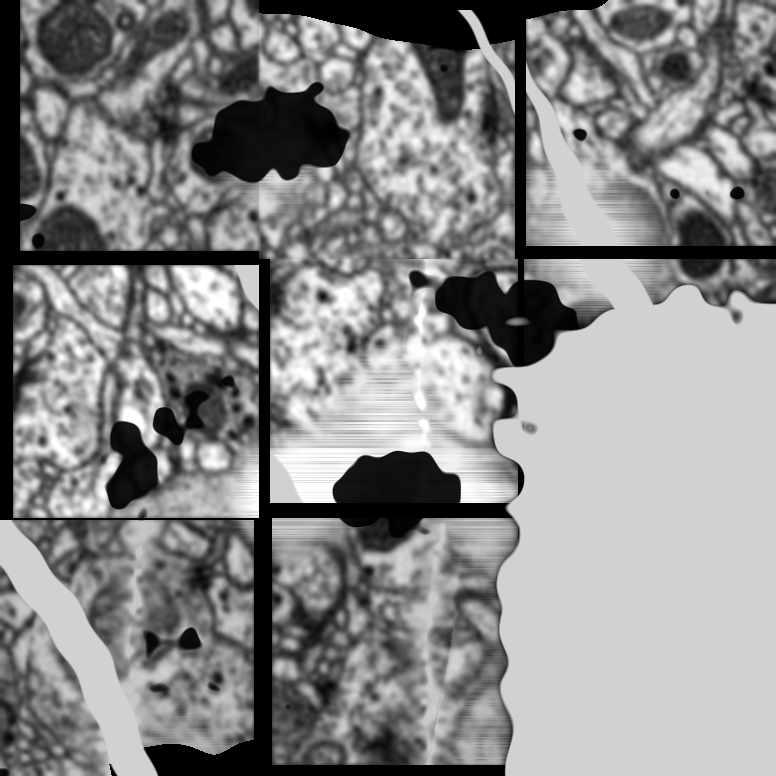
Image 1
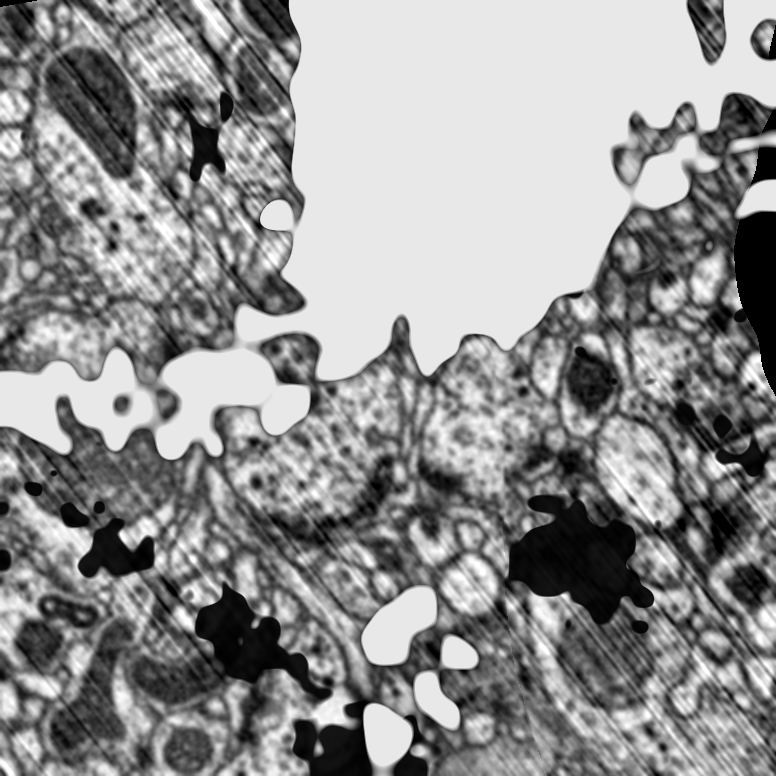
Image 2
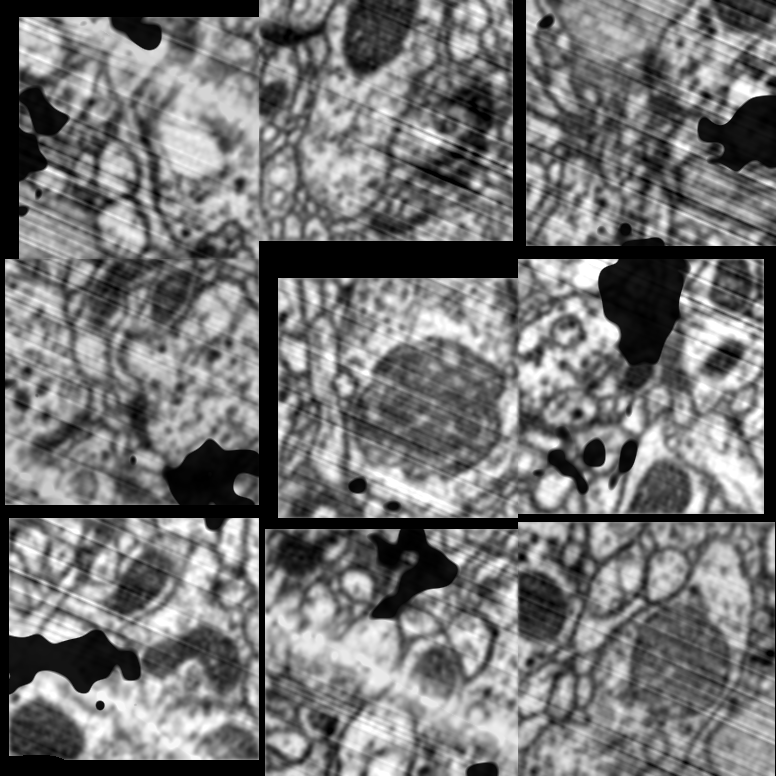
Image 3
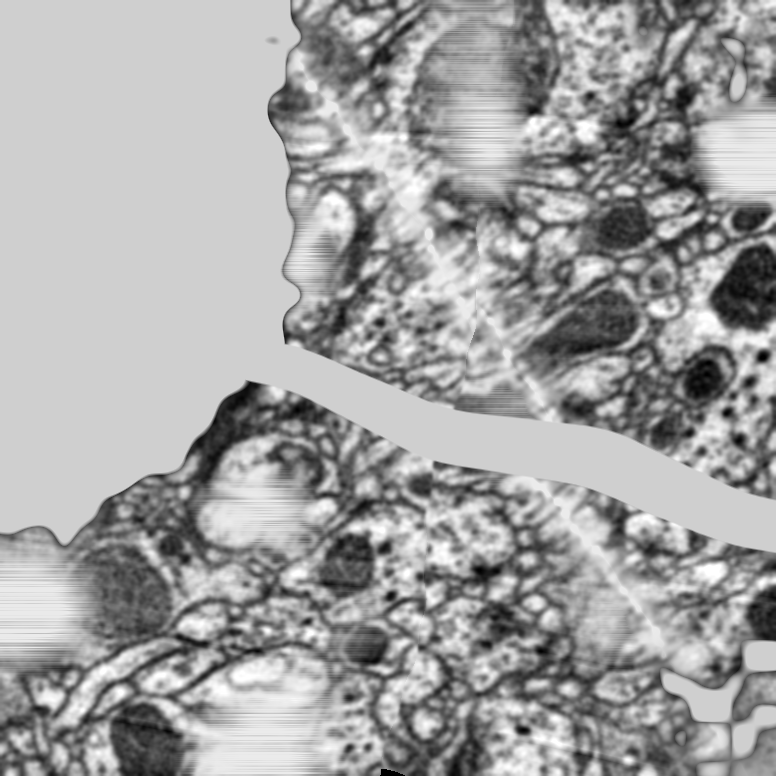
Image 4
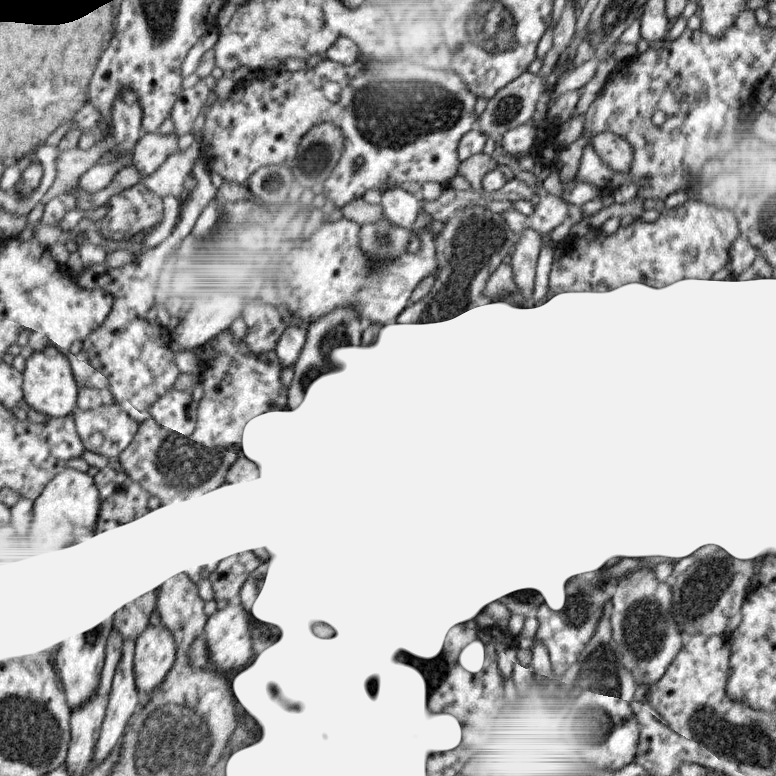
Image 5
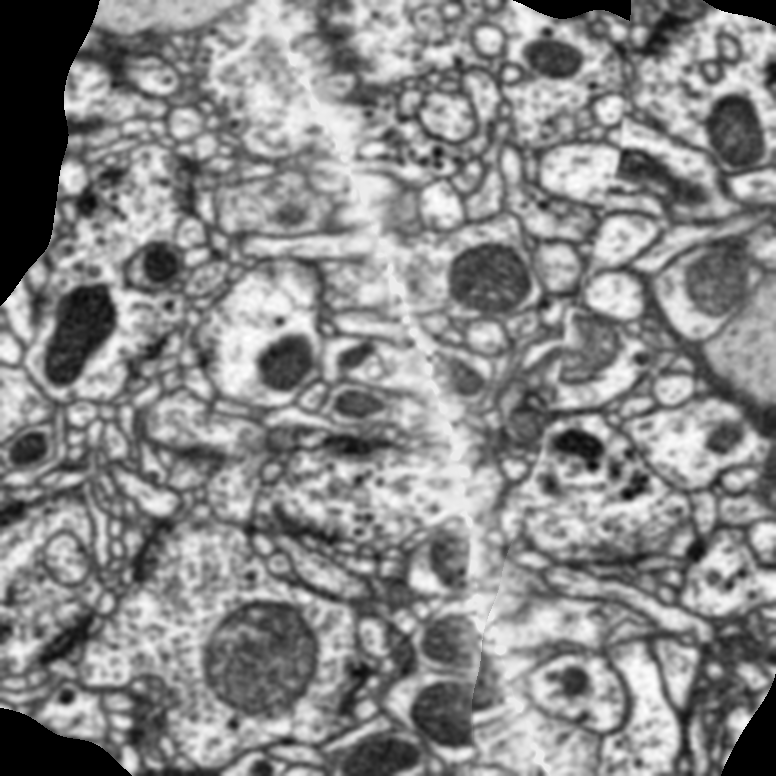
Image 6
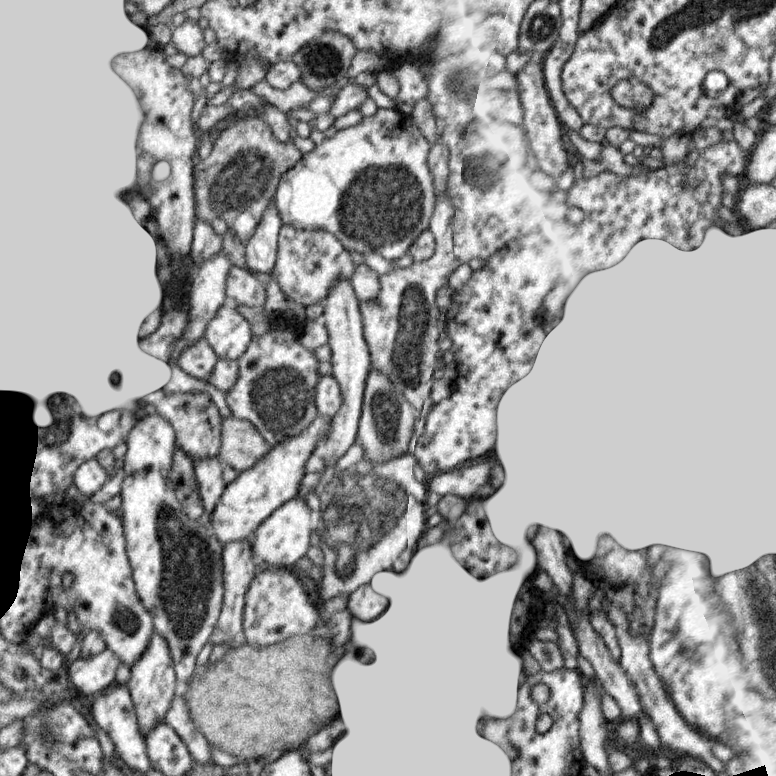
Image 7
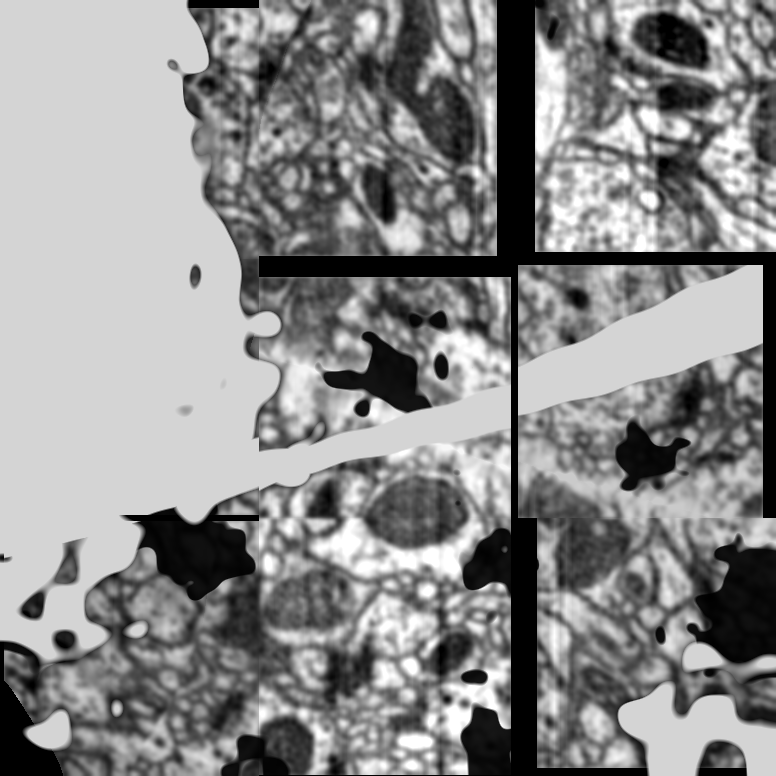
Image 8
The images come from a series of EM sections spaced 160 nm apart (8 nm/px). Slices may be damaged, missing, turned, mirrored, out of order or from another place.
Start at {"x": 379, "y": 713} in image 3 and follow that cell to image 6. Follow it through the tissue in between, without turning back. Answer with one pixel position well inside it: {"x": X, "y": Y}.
{"x": 598, "y": 173}

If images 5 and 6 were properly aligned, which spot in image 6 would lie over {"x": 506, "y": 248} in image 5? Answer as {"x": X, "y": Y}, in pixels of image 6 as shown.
{"x": 184, "y": 494}

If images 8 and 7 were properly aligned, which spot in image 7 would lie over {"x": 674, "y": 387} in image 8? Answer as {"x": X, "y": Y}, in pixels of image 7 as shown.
{"x": 681, "y": 221}

